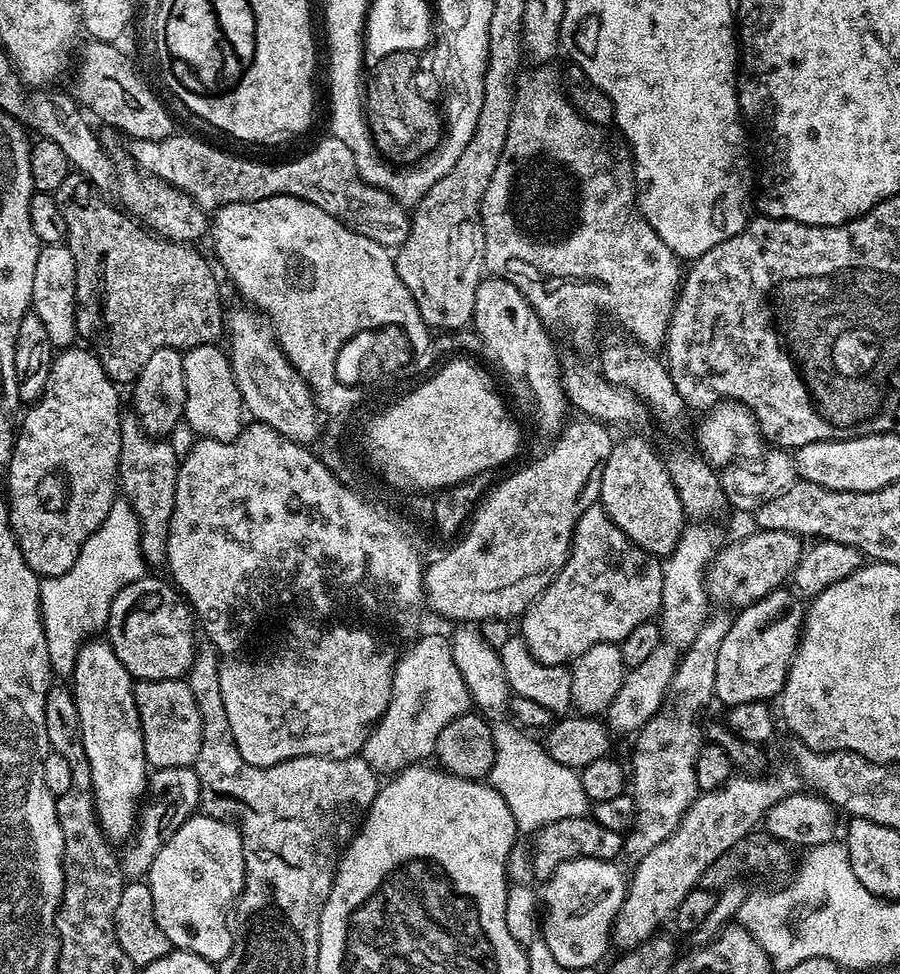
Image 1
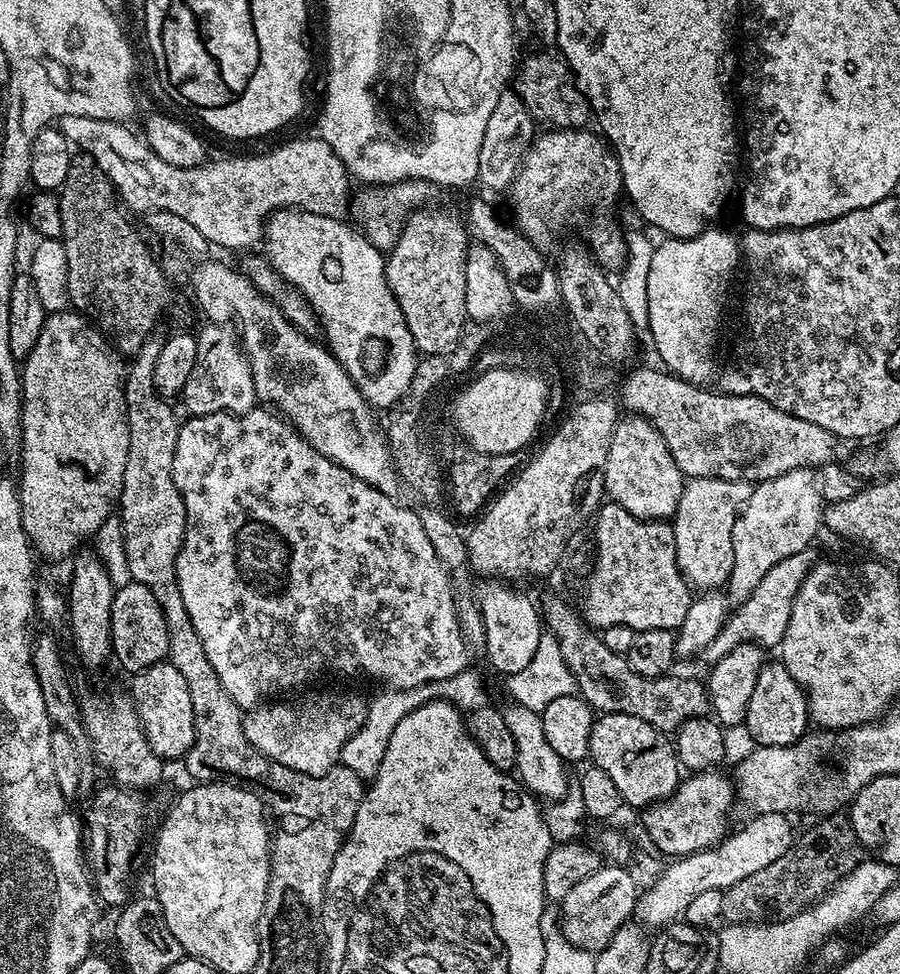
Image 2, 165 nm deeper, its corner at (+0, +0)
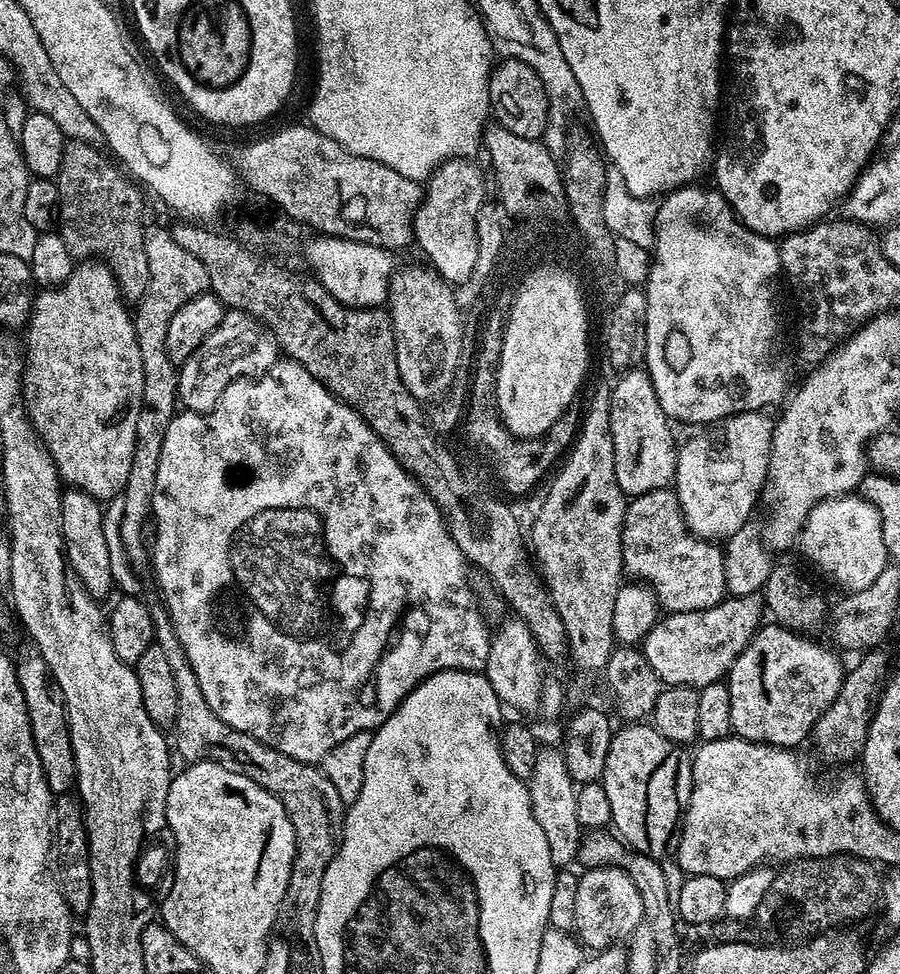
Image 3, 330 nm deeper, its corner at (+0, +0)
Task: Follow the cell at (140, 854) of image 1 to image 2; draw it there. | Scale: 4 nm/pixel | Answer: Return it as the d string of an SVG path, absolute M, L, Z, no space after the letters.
M112 788L91 793L92 801L84 816L82 812L82 828L86 833L86 868L90 873L97 901L101 905L109 904L116 910L130 899L128 879L132 876L132 863L136 860L136 823L147 814L148 804L139 800L135 791Z

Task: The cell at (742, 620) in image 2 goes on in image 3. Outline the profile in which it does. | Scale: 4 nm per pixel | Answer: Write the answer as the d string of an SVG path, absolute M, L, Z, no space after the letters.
M759 595L725 598L697 612L673 612L657 620L642 641L642 651L654 674L665 685L681 684L699 690L727 677L738 654L742 654L752 635L761 628L765 616L765 603Z

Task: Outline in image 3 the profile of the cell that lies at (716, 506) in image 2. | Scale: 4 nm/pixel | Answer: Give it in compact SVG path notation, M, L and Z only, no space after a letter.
M763 411L740 412L723 421L725 428L721 444L714 444L706 438L694 438L681 443L676 453L676 470L673 487L679 498L687 526L700 539L713 542L727 540L745 525L753 515L752 510L758 500L758 492L763 491L768 477L769 450L772 448L773 421L767 420Z

